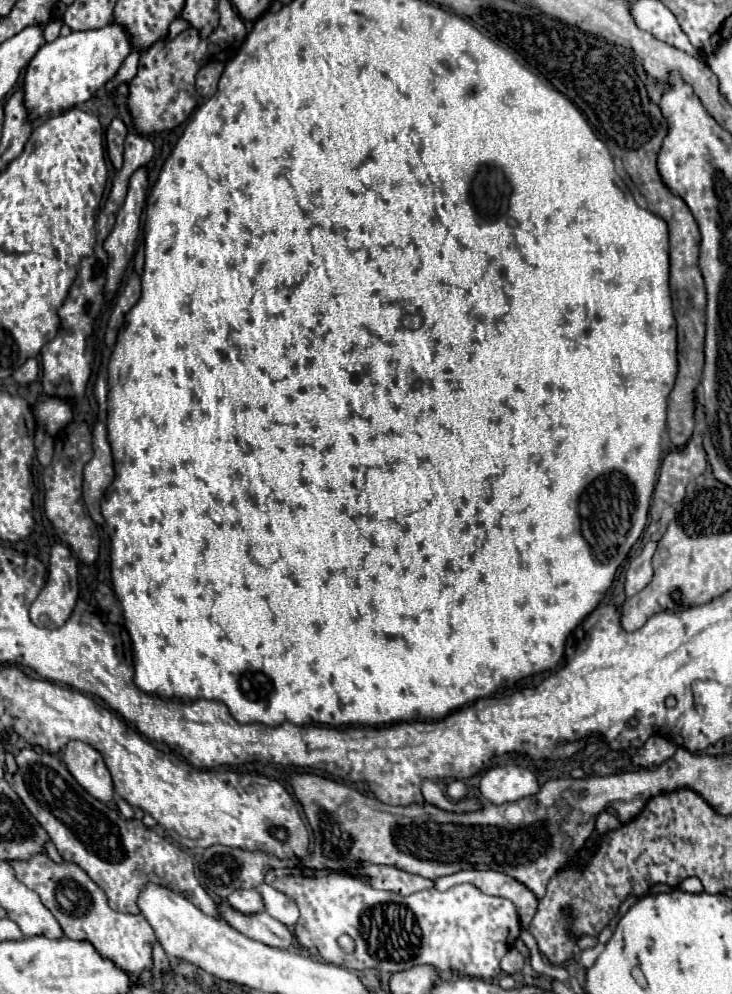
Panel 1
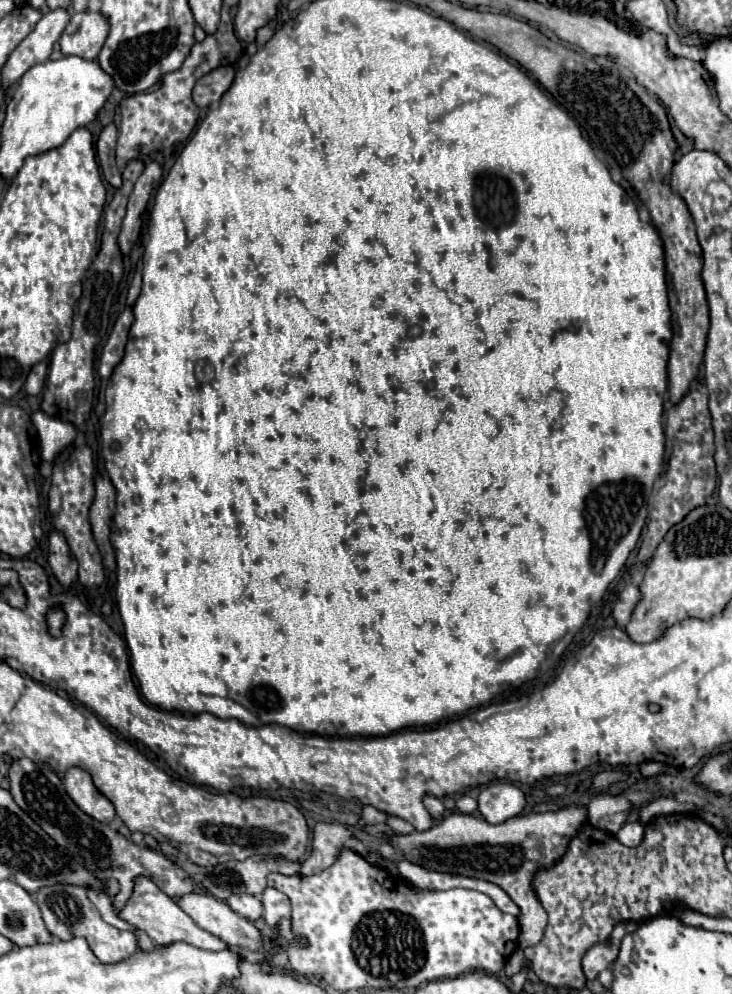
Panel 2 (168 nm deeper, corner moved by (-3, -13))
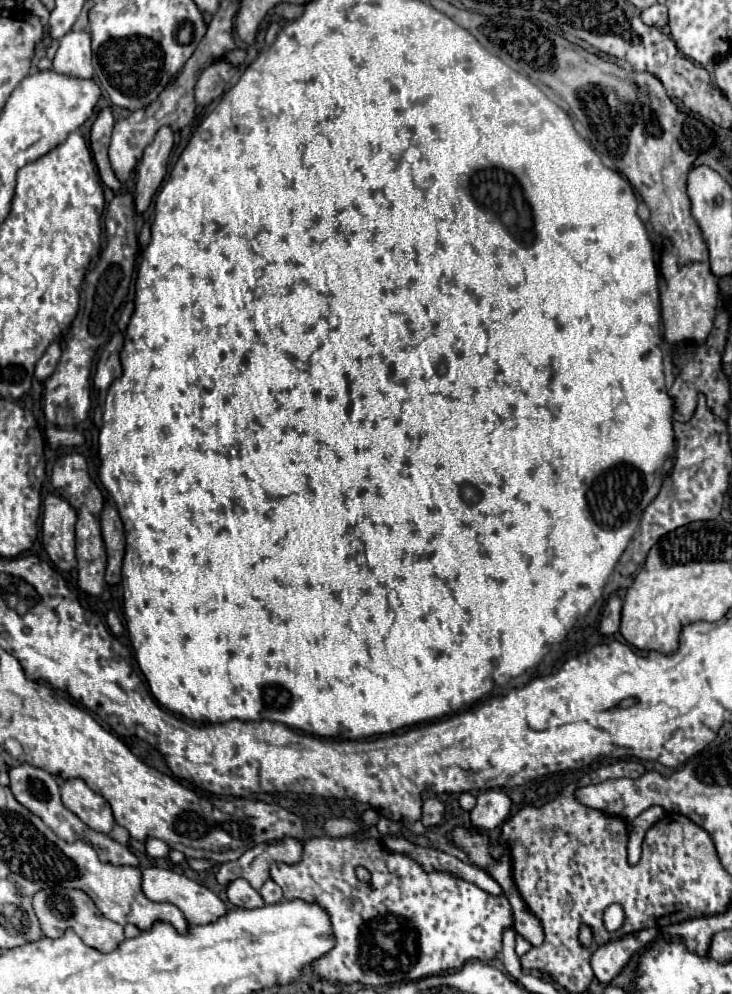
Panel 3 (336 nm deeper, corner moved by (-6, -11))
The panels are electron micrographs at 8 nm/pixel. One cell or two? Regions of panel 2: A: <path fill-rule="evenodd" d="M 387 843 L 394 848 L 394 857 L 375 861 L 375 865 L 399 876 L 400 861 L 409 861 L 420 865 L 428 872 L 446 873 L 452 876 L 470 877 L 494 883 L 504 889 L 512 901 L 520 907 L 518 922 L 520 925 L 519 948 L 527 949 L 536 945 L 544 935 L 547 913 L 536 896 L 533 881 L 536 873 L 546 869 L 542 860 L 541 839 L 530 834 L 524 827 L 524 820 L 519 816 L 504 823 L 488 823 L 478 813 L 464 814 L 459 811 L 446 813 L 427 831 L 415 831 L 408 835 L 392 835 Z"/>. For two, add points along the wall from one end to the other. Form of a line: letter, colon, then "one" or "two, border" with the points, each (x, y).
A: one

